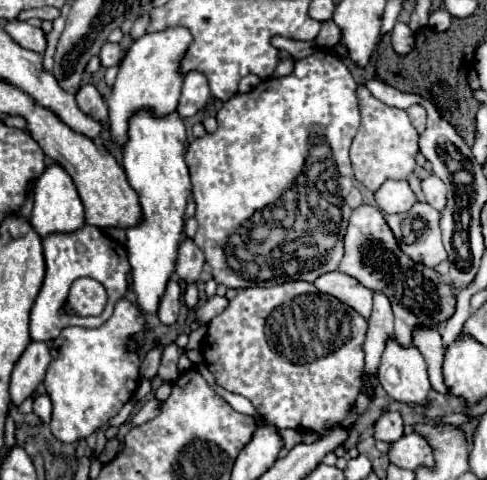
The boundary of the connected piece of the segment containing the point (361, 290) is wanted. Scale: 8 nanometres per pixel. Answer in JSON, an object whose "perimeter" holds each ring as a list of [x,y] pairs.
{"perimeter":[[[339,270],[335,272],[327,272],[323,276],[319,276],[319,280],[315,280],[315,286],[321,292],[327,292],[331,296],[335,296],[337,300],[345,302],[347,306],[351,306],[353,310],[357,310],[363,318],[371,316],[371,306],[373,306],[373,292],[369,288],[365,288],[359,280],[355,280],[349,274],[343,274]]]}

